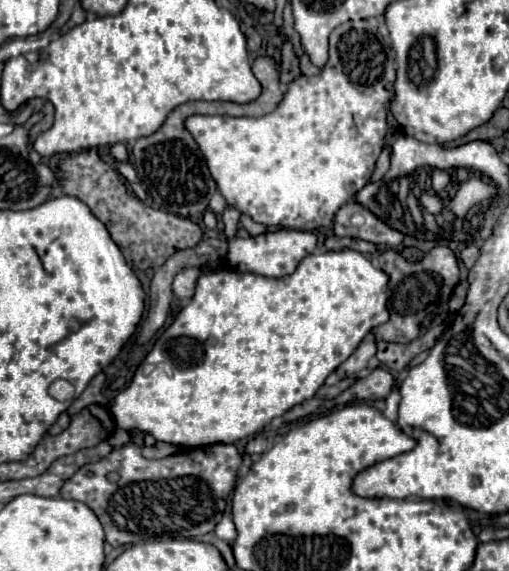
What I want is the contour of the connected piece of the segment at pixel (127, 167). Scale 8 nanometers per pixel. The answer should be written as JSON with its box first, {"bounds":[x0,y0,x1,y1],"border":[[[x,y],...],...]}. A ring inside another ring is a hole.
{"bounds":[115,160,140,183],"border":[[[115,160],[117,171],[127,180],[128,182],[140,183],[139,177],[136,175],[135,169],[133,169],[130,163],[123,163]]]}

